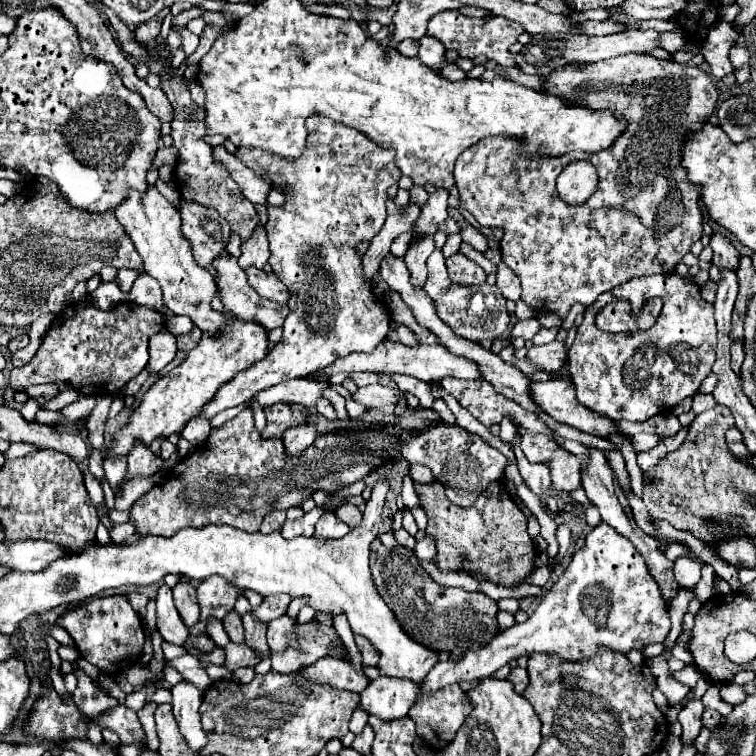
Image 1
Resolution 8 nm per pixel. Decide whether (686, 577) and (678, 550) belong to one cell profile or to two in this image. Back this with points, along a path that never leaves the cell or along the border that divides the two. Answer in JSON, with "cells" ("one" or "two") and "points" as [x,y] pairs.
{"cells":"two","points":[[674,562],[677,559],[679,559],[679,557],[686,557],[692,559],[693,561],[696,561],[702,568]]}

